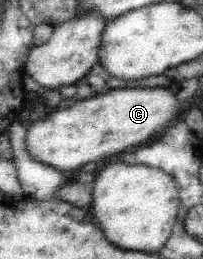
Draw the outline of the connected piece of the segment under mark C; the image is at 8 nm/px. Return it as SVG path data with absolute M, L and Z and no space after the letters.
M163 87L110 89L82 99L65 109L55 109L43 120L32 121L26 129L25 148L31 158L63 171L75 171L90 161L101 161L123 149L154 138L183 111L177 95Z

